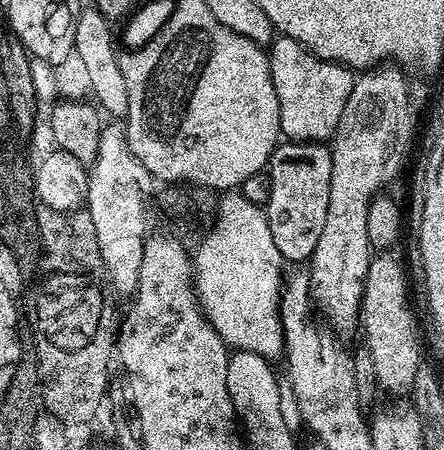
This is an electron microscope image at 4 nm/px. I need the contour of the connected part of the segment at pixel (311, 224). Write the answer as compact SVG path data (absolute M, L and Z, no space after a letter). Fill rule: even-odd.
M282 141L269 157L267 173L270 178L270 198L263 209L267 216L267 224L271 224L275 248L279 248L286 263L308 263L315 252L315 244L319 244L323 223L327 221L327 200L331 200L331 149L320 142Z

